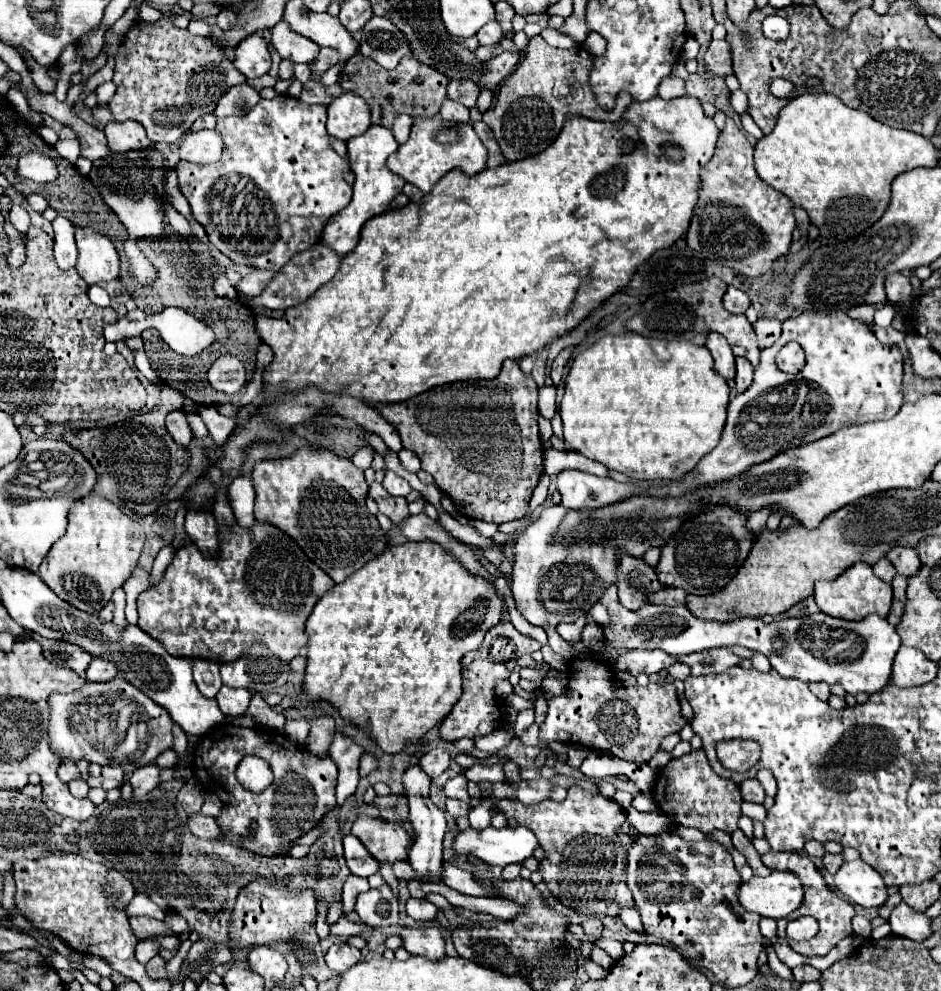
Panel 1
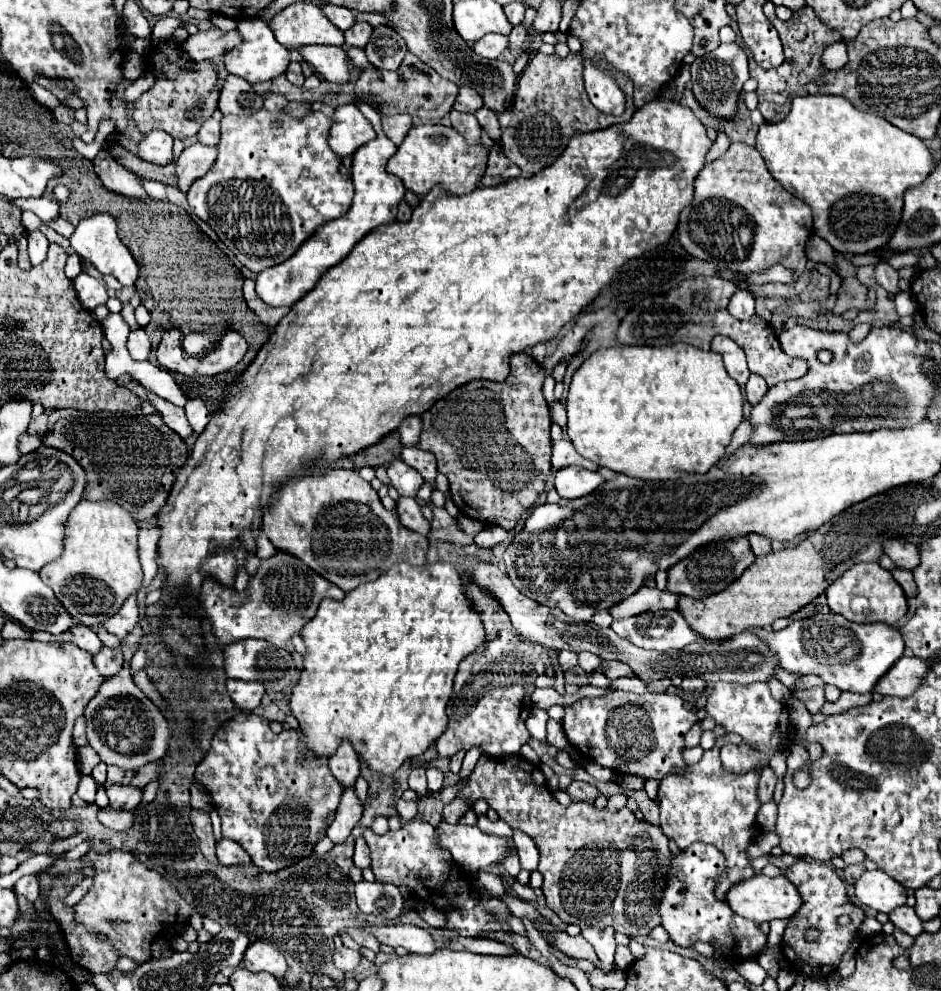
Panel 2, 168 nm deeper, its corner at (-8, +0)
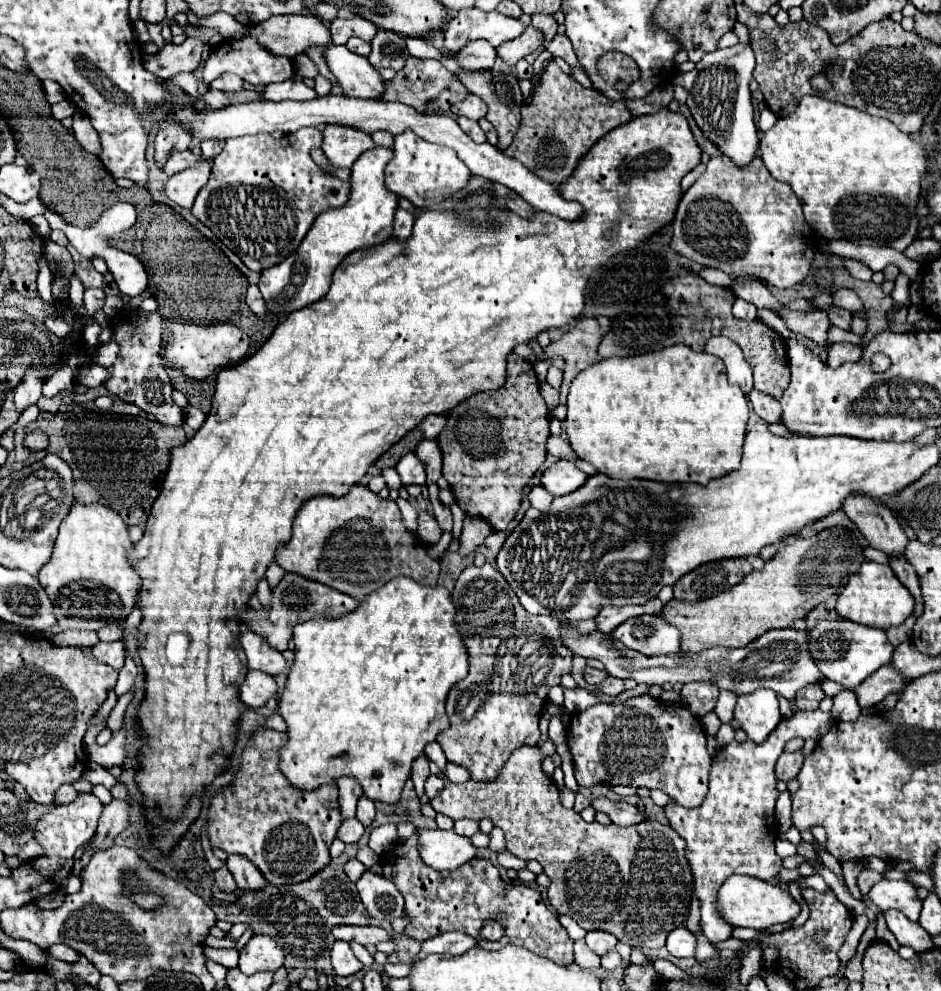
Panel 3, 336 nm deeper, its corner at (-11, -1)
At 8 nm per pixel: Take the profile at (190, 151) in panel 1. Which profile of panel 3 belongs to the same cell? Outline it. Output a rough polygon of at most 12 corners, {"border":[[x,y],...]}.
{"border":[[210,161],[170,177],[166,197],[184,209],[194,205],[210,177]]}

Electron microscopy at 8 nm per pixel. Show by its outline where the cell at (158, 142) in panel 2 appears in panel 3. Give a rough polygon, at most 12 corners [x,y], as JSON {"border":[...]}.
{"border":[[190,149],[170,155],[164,173],[168,177],[204,159]]}

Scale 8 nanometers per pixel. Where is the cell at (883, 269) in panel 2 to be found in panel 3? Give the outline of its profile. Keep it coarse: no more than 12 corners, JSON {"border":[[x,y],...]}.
{"border":[[844,259],[852,277],[870,281],[872,271],[856,259]]}

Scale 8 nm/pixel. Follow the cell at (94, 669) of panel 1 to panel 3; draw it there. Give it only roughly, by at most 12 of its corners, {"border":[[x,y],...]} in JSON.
{"border":[[96,643],[94,657],[120,671],[124,667],[124,643]]}

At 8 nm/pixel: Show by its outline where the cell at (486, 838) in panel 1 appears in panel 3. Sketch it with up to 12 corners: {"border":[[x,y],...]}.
{"border":[[418,831],[418,853],[436,871],[476,857],[456,831]]}

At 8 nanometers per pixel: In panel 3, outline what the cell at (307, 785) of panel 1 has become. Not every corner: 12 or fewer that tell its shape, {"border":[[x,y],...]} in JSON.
{"border":[[260,727],[212,797],[212,849],[276,887],[330,863],[336,785],[280,773],[284,733]]}

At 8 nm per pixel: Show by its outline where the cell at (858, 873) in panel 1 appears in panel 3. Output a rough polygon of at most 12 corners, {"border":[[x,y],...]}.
{"border":[[878,881],[868,893],[882,911],[918,921],[922,901],[908,881]]}

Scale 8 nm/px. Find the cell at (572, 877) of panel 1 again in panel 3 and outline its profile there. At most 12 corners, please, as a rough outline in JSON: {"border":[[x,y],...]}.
{"border":[[520,747],[498,781],[430,803],[542,863],[550,905],[660,949],[686,923],[686,841],[586,823]]}

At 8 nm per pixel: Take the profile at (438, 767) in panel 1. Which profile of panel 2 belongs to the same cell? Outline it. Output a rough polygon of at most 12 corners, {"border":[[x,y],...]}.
{"border":[[427,768],[429,790],[443,788],[443,770]]}

